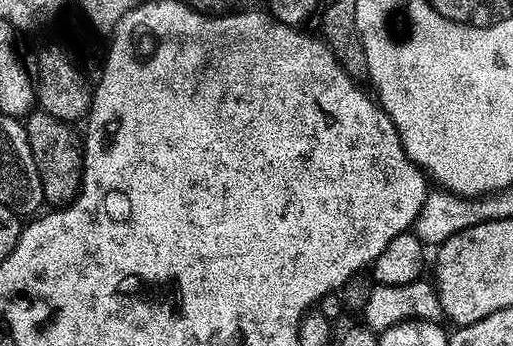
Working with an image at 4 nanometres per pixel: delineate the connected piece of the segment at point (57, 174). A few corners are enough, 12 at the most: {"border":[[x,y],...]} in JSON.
{"border":[[46,110],[24,119],[50,207],[81,193],[83,138]]}

